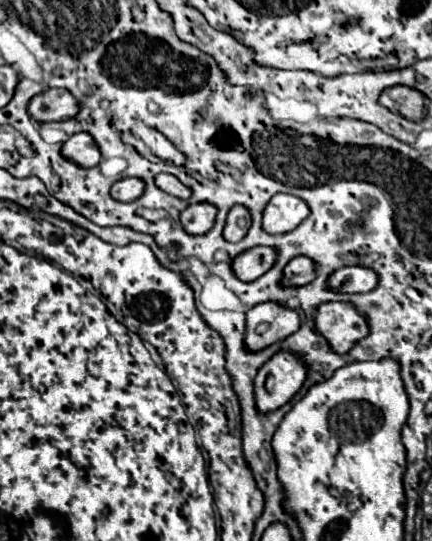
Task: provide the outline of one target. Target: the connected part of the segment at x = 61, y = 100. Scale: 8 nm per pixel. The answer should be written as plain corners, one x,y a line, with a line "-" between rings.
49,88
31,98
27,112
37,124
61,122
77,114
77,100
67,90

